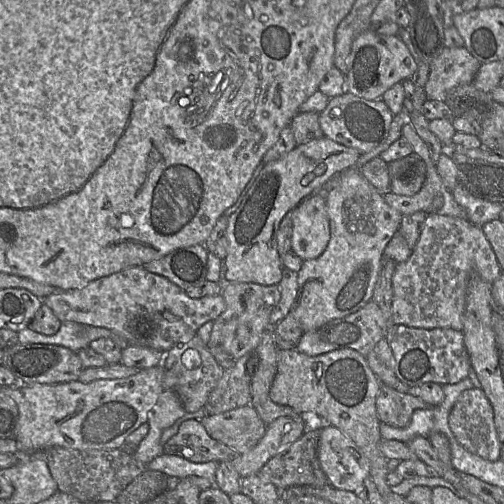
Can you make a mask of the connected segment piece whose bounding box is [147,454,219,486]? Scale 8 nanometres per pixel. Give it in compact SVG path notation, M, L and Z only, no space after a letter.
M161 454L155 457L147 468L153 471L160 471L168 477L178 477L180 479L198 476L210 480L216 486L216 469L219 463L208 461L204 463L194 463L181 456Z

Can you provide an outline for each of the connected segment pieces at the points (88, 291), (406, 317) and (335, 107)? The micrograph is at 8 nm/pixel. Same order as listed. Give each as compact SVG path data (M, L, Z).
M143 266L98 278L80 289L52 293L42 302L61 322L107 328L131 345L165 353L174 345L192 339L203 324L215 321L226 308L222 294L191 298L184 289L161 275L148 272Z
M435 213L428 214L419 239L410 257L397 264L392 276L392 319L396 325L413 328L451 328L463 330L463 315L466 304L468 284L473 274L492 284L502 273L495 253L480 226L462 219Z
M345 92L330 98L327 107L319 113L319 124L324 136L364 154L379 146L387 138L393 117L394 114L382 99L367 100Z

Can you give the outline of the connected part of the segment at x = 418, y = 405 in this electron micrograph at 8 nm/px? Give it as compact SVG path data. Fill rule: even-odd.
M381 385L376 398L376 410L380 422L396 428L408 426L415 410L433 407L435 406L419 397L398 392L387 385Z

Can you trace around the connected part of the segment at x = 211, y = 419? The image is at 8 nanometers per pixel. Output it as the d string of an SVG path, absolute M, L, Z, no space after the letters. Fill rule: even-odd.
M250 404L201 419L207 433L240 454L255 447L266 432L266 424Z

